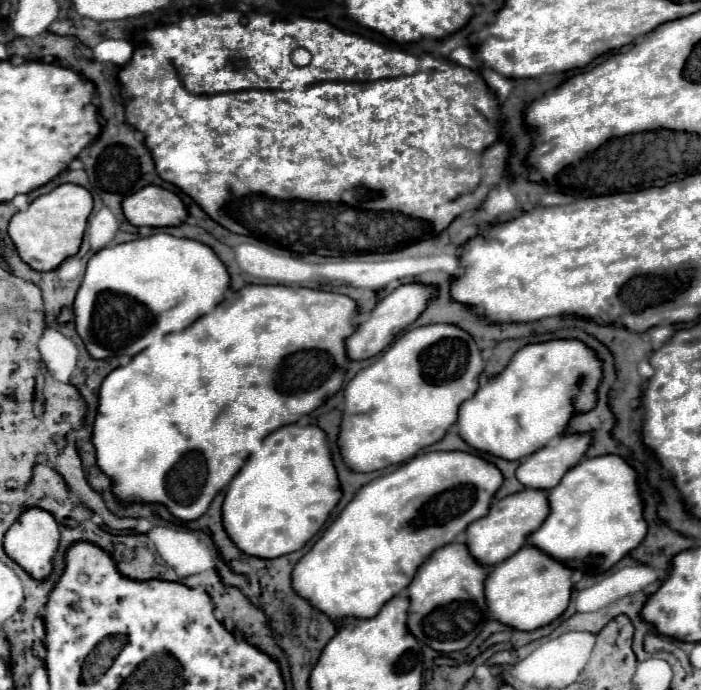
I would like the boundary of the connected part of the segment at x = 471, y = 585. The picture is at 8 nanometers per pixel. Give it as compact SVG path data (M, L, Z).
M462 541L444 545L440 549L436 549L416 571L414 579L410 581L406 595L410 599L410 607L408 607L408 631L424 645L432 647L434 651L440 653L450 653L450 651L460 651L466 649L474 637L480 633L480 627L486 623L488 619L488 607L484 601L484 577L488 575L488 569L480 569L480 565L476 565L476 561L472 561L472 557L468 557L468 549L464 549Z

